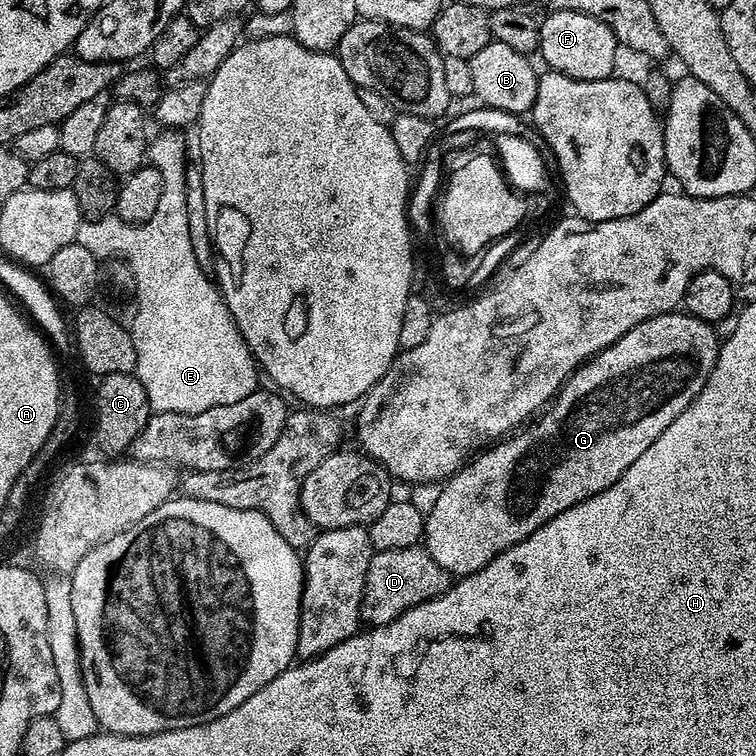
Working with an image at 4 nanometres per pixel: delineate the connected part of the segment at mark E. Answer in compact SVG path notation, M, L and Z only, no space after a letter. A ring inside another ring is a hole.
M164 130L161 131L161 136L151 141L148 146L148 155L147 159L150 161L150 164L158 170L158 174L161 175L161 182L163 189L161 190L161 197L158 201L158 208L153 214L153 217L146 221L144 224L137 224L135 226L129 227L121 240L108 240L104 244L104 248L106 253L108 254L122 254L124 260L127 261L127 264L130 270L133 272L134 282L136 283L136 287L134 289L134 296L136 296L136 317L133 318L132 324L130 323L130 331L132 334L132 341L134 342L134 350L138 354L138 362L136 363L135 376L142 382L142 386L146 390L146 398L148 399L148 407L152 412L201 412L202 410L210 410L214 406L226 406L230 402L242 402L242 398L246 398L250 393L257 391L258 384L256 384L256 372L258 373L258 365L252 355L252 349L245 344L244 339L240 336L240 331L236 329L236 323L232 321L232 315L228 313L228 307L224 305L224 298L220 295L219 287L213 282L213 279L209 276L209 273L204 272L202 270L202 266L198 266L198 258L194 258L194 250L190 246L190 229L186 222L186 170L190 166L190 160L188 160L188 148L184 145L184 135L185 133L180 130Z

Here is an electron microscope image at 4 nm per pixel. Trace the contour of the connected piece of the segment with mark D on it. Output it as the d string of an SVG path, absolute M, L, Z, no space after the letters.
M417 546L402 550L373 551L370 570L366 570L366 586L362 590L360 618L365 625L389 624L406 610L440 596L450 586L450 574L434 558L427 548Z

